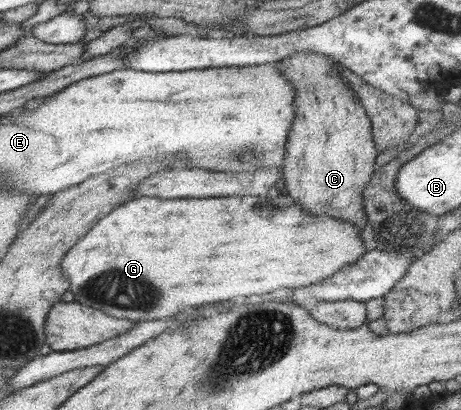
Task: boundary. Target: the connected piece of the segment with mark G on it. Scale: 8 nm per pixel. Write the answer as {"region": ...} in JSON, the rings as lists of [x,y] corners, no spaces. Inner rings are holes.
{"region":[[[279,194],[275,199],[261,197],[215,197],[215,199],[157,199],[157,197],[139,197],[131,199],[123,205],[119,205],[115,211],[111,211],[105,219],[101,219],[61,261],[63,273],[67,275],[69,281],[69,291],[75,295],[74,301],[83,305],[88,305],[93,309],[98,309],[111,317],[127,319],[131,321],[153,321],[165,319],[165,317],[175,317],[185,309],[193,309],[207,303],[219,303],[219,301],[231,301],[233,297],[251,297],[251,295],[271,294],[279,287],[289,287],[289,289],[299,289],[307,287],[313,283],[319,283],[326,277],[339,273],[342,267],[351,265],[367,252],[366,245],[362,241],[361,235],[357,233],[351,222],[328,216],[313,216],[303,213],[299,209],[299,204],[295,204],[288,195]]]}

